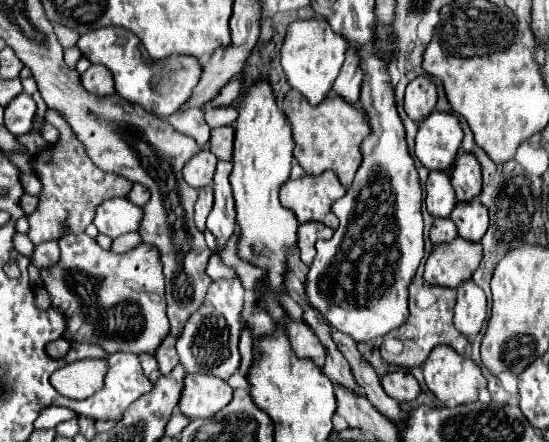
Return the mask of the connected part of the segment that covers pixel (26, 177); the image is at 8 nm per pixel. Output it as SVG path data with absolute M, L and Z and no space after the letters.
M20 173L20 179L22 186L24 188L24 191L26 193L29 193L31 195L38 196L41 192L41 182L39 181L39 178L36 175L29 175L29 174L23 174Z

